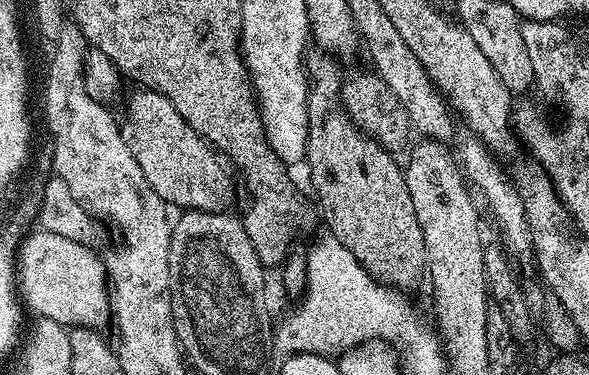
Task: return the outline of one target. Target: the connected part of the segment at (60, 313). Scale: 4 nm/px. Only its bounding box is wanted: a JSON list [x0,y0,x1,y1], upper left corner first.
[17,230,111,330]

